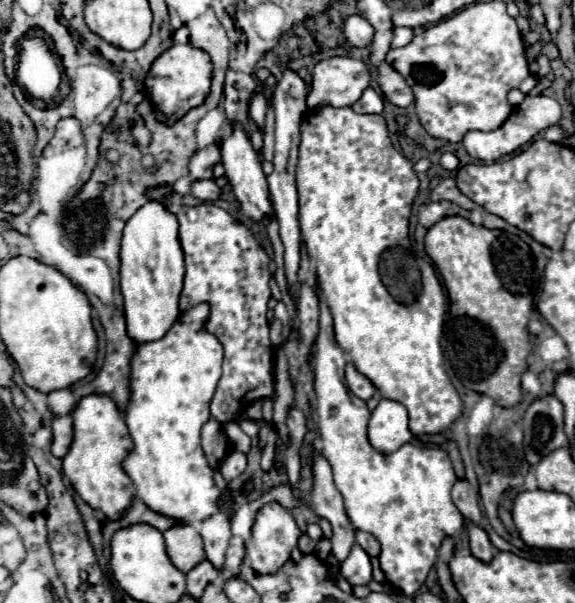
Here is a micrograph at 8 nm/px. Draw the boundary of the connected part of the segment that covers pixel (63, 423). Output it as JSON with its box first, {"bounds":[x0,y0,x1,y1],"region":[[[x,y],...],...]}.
{"bounds":[51,416,73,458],"region":[[[55,416],[53,418],[53,444],[51,444],[51,452],[53,456],[63,458],[71,446],[73,440],[73,420],[71,416]]]}

